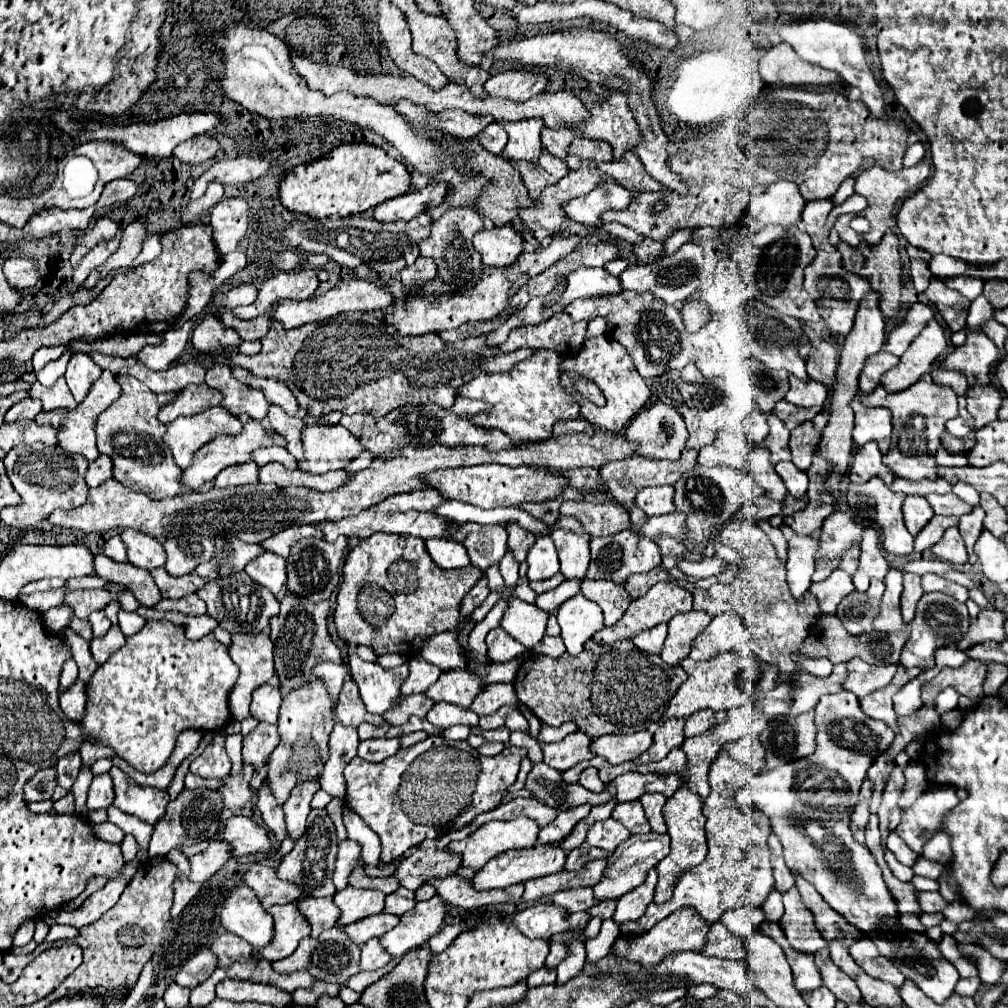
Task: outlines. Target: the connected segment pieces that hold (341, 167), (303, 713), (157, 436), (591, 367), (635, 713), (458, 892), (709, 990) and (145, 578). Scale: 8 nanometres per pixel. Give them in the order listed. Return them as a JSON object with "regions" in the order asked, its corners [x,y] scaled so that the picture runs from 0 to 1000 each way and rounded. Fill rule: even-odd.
{"regions":[[[[338,143],[320,157],[291,167],[277,183],[277,196],[289,210],[307,216],[340,216],[362,210],[376,200],[398,194],[408,187],[404,165],[370,143]]],[[[316,673],[307,675],[307,679],[299,679],[297,683],[285,687],[277,704],[277,740],[267,750],[267,766],[265,776],[275,792],[275,796],[283,796],[287,792],[289,782],[303,772],[314,772],[320,766],[320,758],[326,752],[326,728],[332,720],[332,710],[328,702],[328,692],[324,687],[324,679]]],[[[116,373],[116,377],[120,383],[120,393],[106,405],[106,409],[102,409],[102,413],[98,413],[94,423],[98,448],[112,454],[112,472],[152,496],[189,488],[189,484],[178,476],[178,472],[182,472],[182,464],[174,460],[170,446],[162,440],[162,429],[166,423],[156,417],[158,407],[176,395],[178,389],[154,391],[132,373]]],[[[602,331],[580,337],[578,345],[568,355],[559,357],[559,369],[555,373],[555,381],[561,385],[561,389],[564,389],[570,395],[570,399],[576,401],[576,413],[582,419],[586,419],[594,427],[606,427],[606,429],[618,427],[620,421],[634,411],[634,407],[646,393],[644,383],[634,373],[634,369],[630,369],[628,357],[626,353],[622,353],[622,347],[612,337],[606,337]],[[572,375],[590,379],[600,393],[600,403],[590,403],[584,397],[578,397],[578,393],[574,393],[574,389],[570,387]]],[[[586,633],[574,651],[563,647],[555,653],[525,651],[515,661],[509,681],[515,696],[541,718],[557,720],[559,716],[570,716],[578,728],[592,732],[598,728],[628,728],[652,718],[666,690],[680,675],[678,663],[664,661],[656,651],[632,645],[626,635],[592,639]]],[[[455,865],[451,869],[441,869],[439,873],[426,873],[424,877],[434,881],[434,887],[449,899],[469,903],[483,897],[495,897],[495,895],[515,895],[519,887],[519,877],[509,877],[507,881],[495,881],[495,883],[481,883],[475,885],[467,881],[467,875],[459,871]]],[[[696,975],[686,979],[681,987],[683,989],[688,989],[693,992],[698,992],[704,989],[708,989],[711,984],[712,982],[709,978],[701,975]]],[[[96,550],[94,552],[94,569],[106,577],[124,579],[142,601],[154,601],[160,595],[160,589],[158,589],[156,581],[152,579],[150,569],[128,558],[116,560],[110,554]]]]}

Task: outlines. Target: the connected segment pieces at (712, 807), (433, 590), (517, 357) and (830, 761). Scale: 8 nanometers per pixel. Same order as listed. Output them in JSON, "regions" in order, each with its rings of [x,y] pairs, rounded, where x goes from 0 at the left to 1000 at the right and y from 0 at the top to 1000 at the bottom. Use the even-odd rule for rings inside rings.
{"regions":[[[[715,744],[709,756],[705,758],[703,766],[703,778],[705,788],[697,794],[697,810],[699,810],[699,827],[701,827],[701,851],[678,867],[674,875],[670,877],[666,893],[660,897],[646,895],[640,909],[622,915],[616,919],[618,929],[634,929],[644,925],[652,915],[662,911],[668,903],[676,901],[678,897],[686,897],[691,901],[691,905],[701,913],[705,919],[701,927],[701,938],[695,942],[699,948],[709,950],[723,950],[723,952],[739,952],[739,931],[729,929],[723,925],[715,915],[711,915],[721,903],[729,903],[735,899],[755,899],[763,885],[767,883],[767,869],[765,869],[765,843],[761,839],[761,829],[765,827],[763,813],[751,806],[751,808],[739,808],[733,798],[729,796],[729,788],[735,780],[741,778],[741,774],[747,770],[747,762],[741,758],[735,758],[727,754],[721,744]]],[[[370,530],[370,532],[362,534],[362,536],[358,536],[358,538],[346,548],[346,552],[344,552],[344,556],[342,556],[342,562],[340,562],[340,579],[338,579],[338,583],[336,583],[334,601],[332,601],[332,607],[330,607],[330,615],[332,615],[332,621],[334,621],[334,629],[336,629],[336,633],[338,633],[340,637],[344,637],[344,639],[370,643],[374,651],[392,647],[392,649],[398,649],[398,651],[402,651],[404,655],[408,655],[408,653],[414,653],[414,649],[418,647],[418,643],[420,643],[420,639],[422,639],[424,633],[428,633],[428,631],[432,631],[432,629],[436,629],[436,627],[455,625],[457,631],[459,631],[459,635],[455,635],[455,639],[457,639],[457,643],[461,645],[463,655],[469,655],[467,643],[465,643],[465,637],[463,637],[463,635],[465,635],[465,629],[467,629],[467,625],[469,625],[471,619],[469,619],[463,611],[459,611],[459,609],[455,607],[455,603],[457,603],[457,595],[461,593],[461,589],[473,579],[473,575],[475,575],[477,571],[479,571],[479,565],[475,565],[473,562],[467,562],[467,560],[461,562],[461,563],[453,563],[453,565],[438,565],[438,563],[434,563],[434,562],[430,560],[430,556],[424,552],[422,538],[416,536],[416,534],[410,534],[410,532],[396,532],[396,530]]],[[[348,310],[328,313],[322,319],[301,321],[293,327],[283,327],[277,317],[269,319],[267,331],[259,337],[261,345],[253,353],[237,351],[235,361],[245,365],[251,373],[265,373],[281,377],[295,399],[309,409],[311,413],[322,413],[330,407],[340,411],[350,411],[356,407],[370,409],[370,413],[382,413],[386,407],[402,401],[424,401],[430,399],[438,405],[445,405],[451,399],[453,387],[469,377],[473,371],[481,367],[499,367],[509,365],[511,361],[527,355],[531,347],[513,345],[511,349],[497,349],[495,343],[485,343],[483,333],[461,335],[457,339],[441,339],[434,329],[416,331],[416,333],[400,333],[388,321],[380,317],[374,310]]],[[[840,685],[814,690],[813,698],[809,700],[809,718],[811,718],[811,746],[805,750],[805,754],[814,764],[830,766],[844,778],[850,776],[850,782],[858,774],[866,754],[872,748],[876,748],[888,732],[888,728],[876,716],[868,716],[856,710],[856,704],[852,702],[852,692]]]]}

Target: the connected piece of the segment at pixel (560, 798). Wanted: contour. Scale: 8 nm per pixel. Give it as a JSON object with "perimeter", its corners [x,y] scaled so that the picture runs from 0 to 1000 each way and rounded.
{"perimeter":[[[541,756],[529,758],[521,774],[521,784],[527,786],[527,792],[539,798],[547,798],[547,802],[555,802],[555,804],[576,800],[580,796],[592,800],[606,792],[606,786],[602,782],[594,788],[588,788],[582,782],[578,782],[576,778],[563,778],[559,774],[559,768],[545,762]]]}

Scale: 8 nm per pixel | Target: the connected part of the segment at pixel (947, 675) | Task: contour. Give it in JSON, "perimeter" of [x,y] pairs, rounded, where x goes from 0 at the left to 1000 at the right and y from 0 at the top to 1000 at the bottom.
{"perimeter":[[[961,655],[951,661],[951,663],[938,663],[932,671],[926,673],[926,679],[932,681],[945,681],[951,688],[957,688],[961,692],[965,692],[967,696],[971,696],[971,692],[977,690],[975,687],[975,677],[977,677],[977,659],[971,655]]]}

